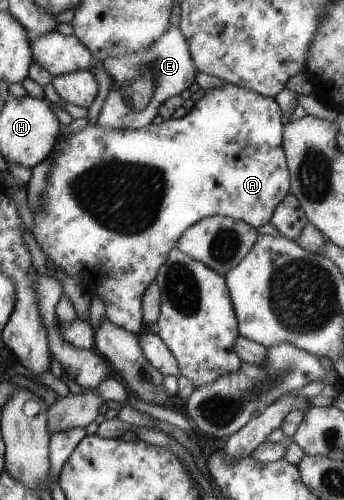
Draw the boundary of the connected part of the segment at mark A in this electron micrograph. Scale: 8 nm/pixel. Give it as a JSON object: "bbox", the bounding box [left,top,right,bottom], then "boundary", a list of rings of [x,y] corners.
{"bbox":[33,84,291,376],"boundary":[[[225,84],[221,88],[205,90],[203,96],[194,102],[193,107],[183,116],[177,119],[163,119],[159,124],[149,123],[147,127],[136,128],[133,130],[101,128],[101,125],[87,124],[63,136],[61,140],[56,140],[56,147],[52,148],[53,156],[51,166],[49,166],[49,176],[45,180],[45,188],[37,200],[37,210],[33,212],[33,238],[43,252],[47,260],[53,262],[54,268],[63,270],[67,275],[74,275],[88,287],[93,293],[97,294],[105,306],[105,318],[113,322],[115,326],[123,328],[133,334],[138,335],[139,348],[143,357],[149,361],[149,364],[160,372],[163,376],[179,376],[179,366],[169,348],[163,344],[163,341],[154,332],[145,332],[140,334],[144,327],[142,322],[141,297],[145,288],[156,278],[157,271],[168,258],[169,251],[175,246],[188,227],[195,224],[201,218],[211,215],[227,216],[233,220],[243,220],[253,228],[258,228],[271,222],[272,212],[277,204],[285,195],[289,194],[291,189],[291,177],[288,175],[287,157],[284,155],[283,147],[283,125],[281,124],[281,110],[273,98],[261,96],[260,93],[253,92],[251,89],[239,87],[233,84]]]}

